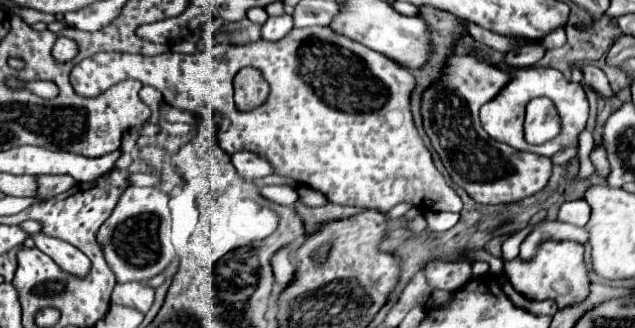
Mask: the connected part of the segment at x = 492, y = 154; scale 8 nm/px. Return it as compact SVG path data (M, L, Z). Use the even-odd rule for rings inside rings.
M455 55L447 63L447 71L439 83L423 95L423 125L439 153L453 183L463 187L477 203L515 203L539 193L551 177L551 159L535 153L511 149L489 137L479 123L479 107L491 101L511 75L495 63L485 63L469 55Z

